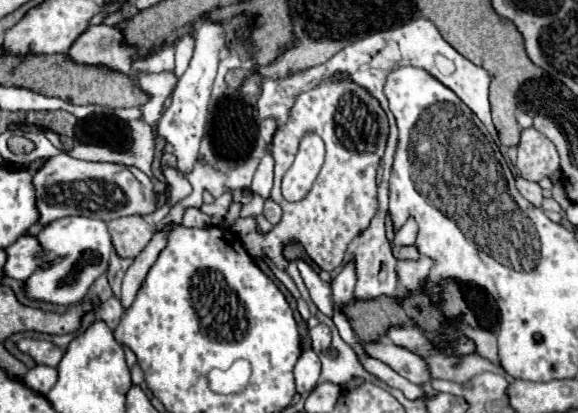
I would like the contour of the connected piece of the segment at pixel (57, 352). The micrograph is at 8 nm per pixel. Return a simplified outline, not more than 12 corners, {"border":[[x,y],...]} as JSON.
{"border":[[22,339],[20,351],[40,365],[58,367],[64,349],[44,339]]}

